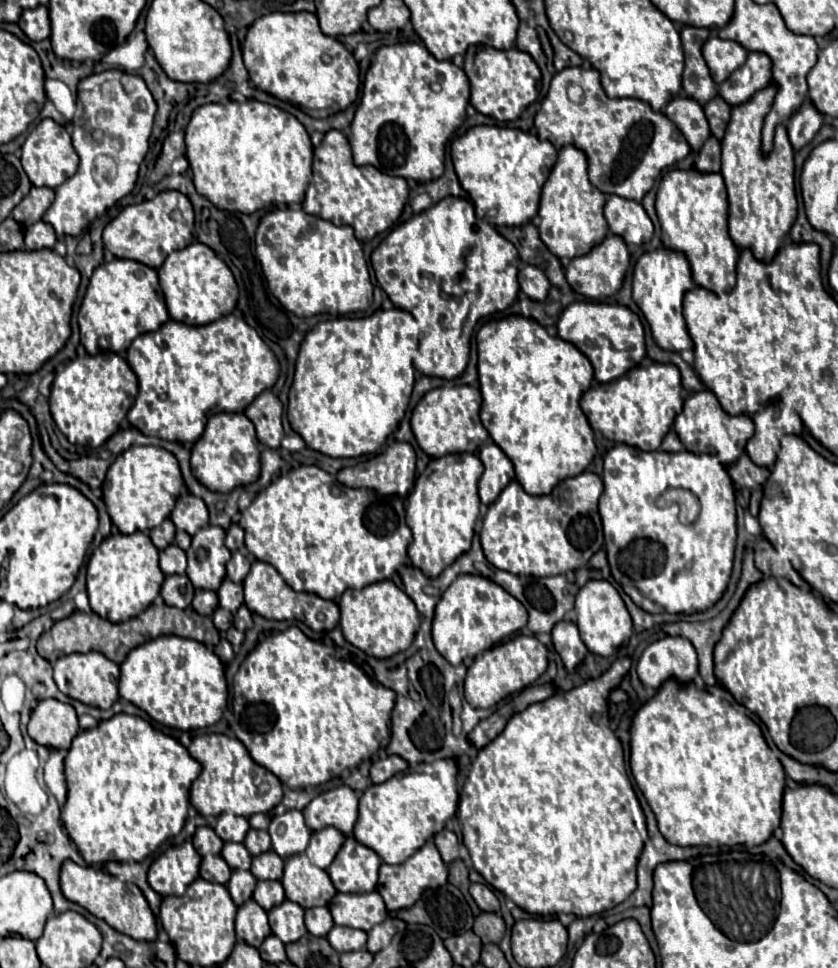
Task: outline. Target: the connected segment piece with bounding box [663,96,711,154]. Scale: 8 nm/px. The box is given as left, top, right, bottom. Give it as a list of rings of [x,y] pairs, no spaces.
[[[683,96],[673,98],[665,106],[663,114],[681,130],[681,134],[689,142],[693,154],[697,154],[701,150],[701,146],[705,144],[705,140],[711,136],[703,108],[691,98],[683,98]]]

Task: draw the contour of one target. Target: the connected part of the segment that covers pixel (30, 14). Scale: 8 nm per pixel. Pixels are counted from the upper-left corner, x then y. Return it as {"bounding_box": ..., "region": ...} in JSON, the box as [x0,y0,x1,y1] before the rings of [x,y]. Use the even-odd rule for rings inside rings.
{"bounding_box":[17,6,51,42],"region":[[[37,6],[37,8],[31,8],[31,10],[23,10],[21,20],[17,24],[27,34],[27,38],[33,40],[33,42],[45,40],[51,34],[47,6]]]}

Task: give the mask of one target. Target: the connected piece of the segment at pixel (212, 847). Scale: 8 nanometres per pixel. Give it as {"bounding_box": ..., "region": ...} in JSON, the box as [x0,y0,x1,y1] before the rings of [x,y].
{"bounding_box":[193,826,223,856],"region":[[[201,826],[197,828],[195,836],[193,836],[193,846],[199,852],[199,856],[207,856],[207,854],[219,854],[223,848],[223,840],[215,834],[213,828],[209,826]]]}

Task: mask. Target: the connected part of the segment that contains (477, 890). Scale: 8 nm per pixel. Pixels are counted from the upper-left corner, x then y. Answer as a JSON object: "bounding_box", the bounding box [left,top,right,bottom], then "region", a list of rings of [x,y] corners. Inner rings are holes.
{"bounding_box":[469,884,499,912],"region":[[[471,884],[469,888],[473,900],[477,902],[477,906],[483,910],[483,912],[499,912],[499,900],[497,896],[493,894],[493,890],[485,884]]]}

